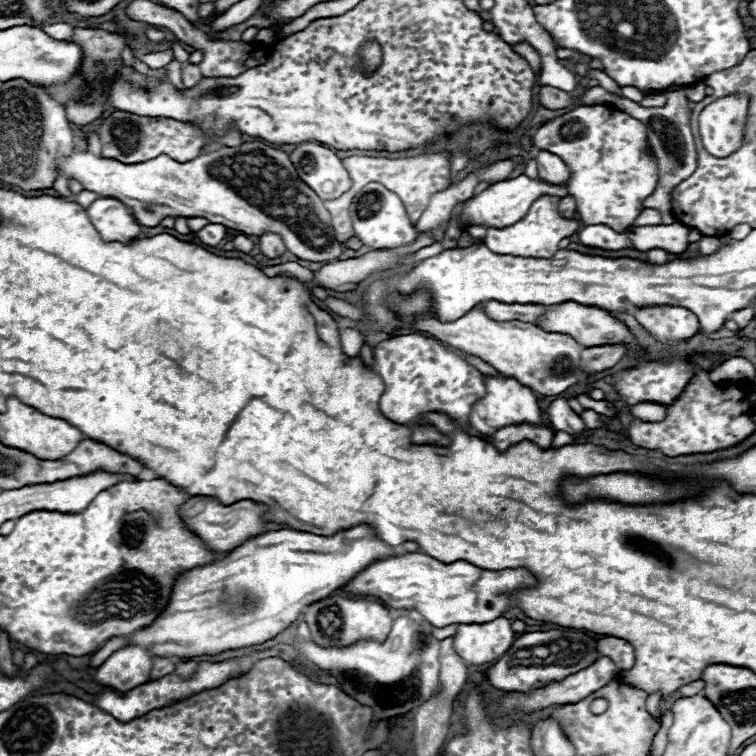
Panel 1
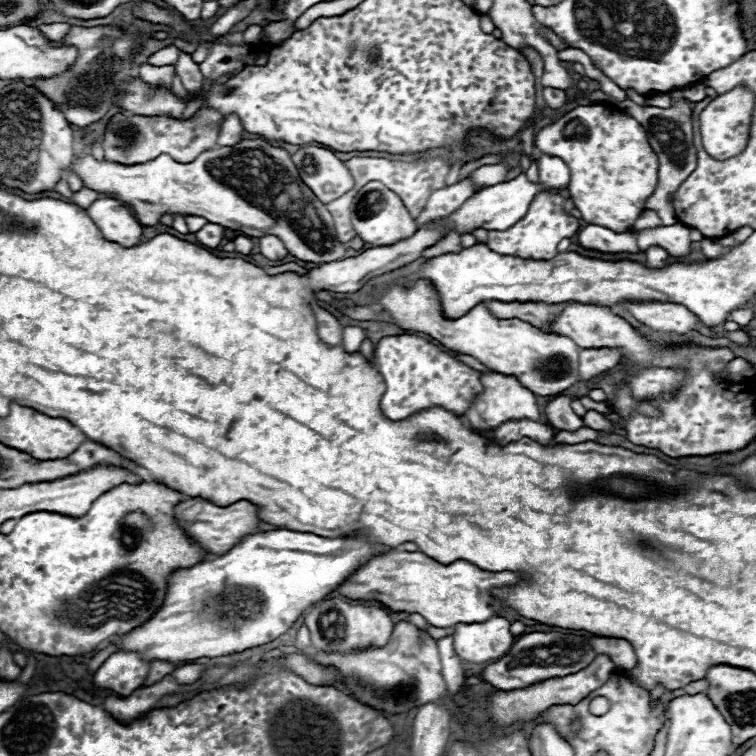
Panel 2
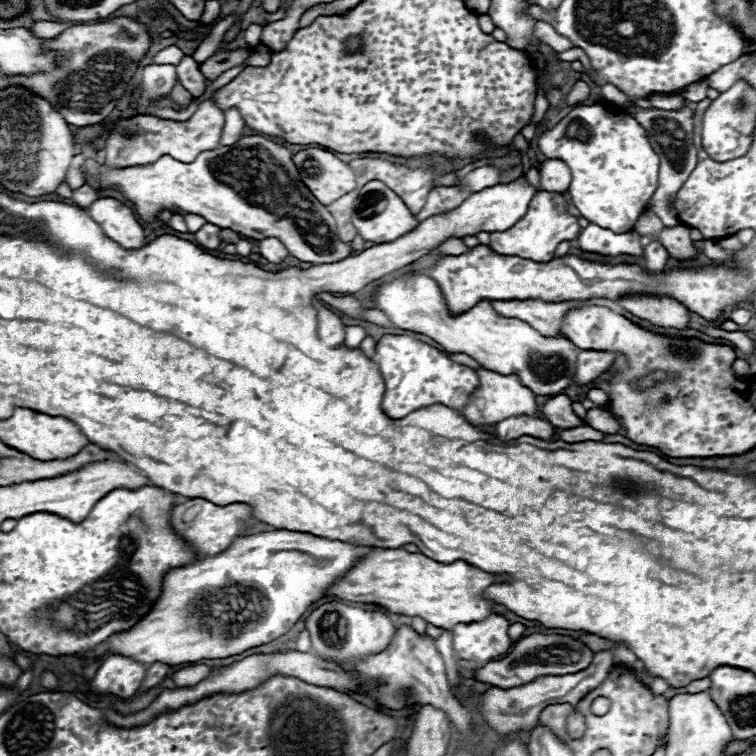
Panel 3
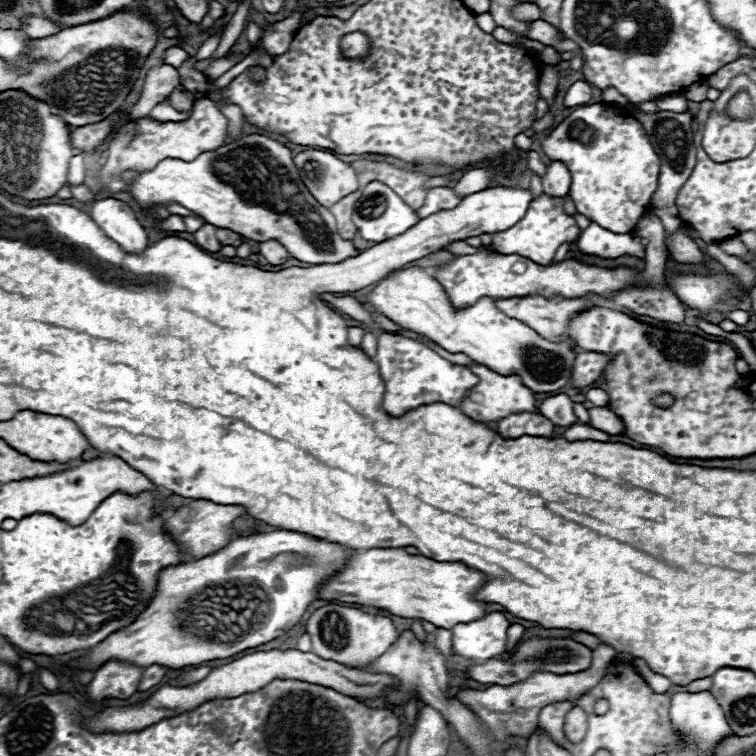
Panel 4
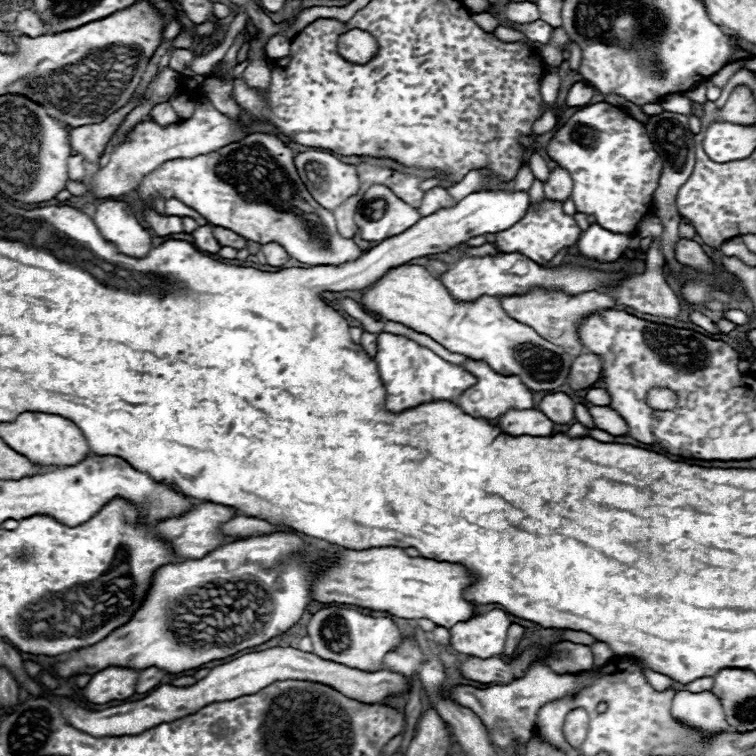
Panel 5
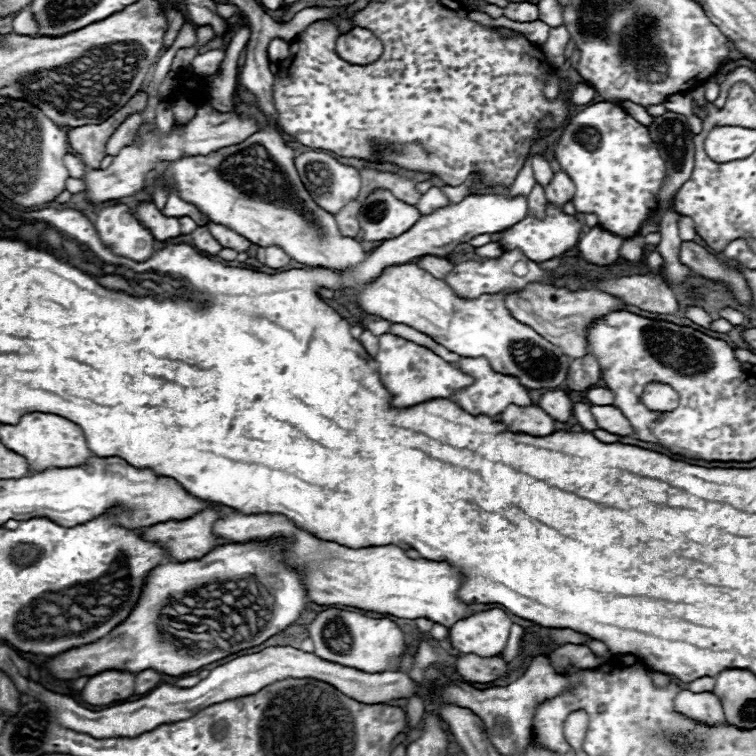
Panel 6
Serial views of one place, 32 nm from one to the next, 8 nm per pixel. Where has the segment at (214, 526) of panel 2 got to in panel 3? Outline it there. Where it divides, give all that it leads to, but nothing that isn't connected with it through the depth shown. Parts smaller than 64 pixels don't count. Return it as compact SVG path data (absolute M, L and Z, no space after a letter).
M190 498L174 508L172 524L180 532L180 536L196 548L198 554L202 556L212 556L224 552L236 538L244 536L252 526L256 518L252 514L252 506L240 502L240 504L230 504L230 506L216 506L204 498Z

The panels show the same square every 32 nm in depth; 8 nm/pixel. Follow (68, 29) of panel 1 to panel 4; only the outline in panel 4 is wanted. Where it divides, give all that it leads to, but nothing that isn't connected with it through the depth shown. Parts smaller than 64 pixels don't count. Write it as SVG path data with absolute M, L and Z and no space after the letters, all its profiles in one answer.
M28 16L28 18L24 18L22 30L26 30L26 34L30 34L32 38L46 38L46 36L58 34L62 28L60 28L60 26L56 26L56 24L54 24L54 22L50 22L50 20Z

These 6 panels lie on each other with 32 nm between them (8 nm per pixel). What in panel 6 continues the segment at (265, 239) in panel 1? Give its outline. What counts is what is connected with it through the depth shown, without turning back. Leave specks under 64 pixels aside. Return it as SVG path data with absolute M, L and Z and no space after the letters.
M266 246L264 250L266 250L266 266L270 268L284 268L290 262L288 254L284 254L284 250L280 250L278 246Z

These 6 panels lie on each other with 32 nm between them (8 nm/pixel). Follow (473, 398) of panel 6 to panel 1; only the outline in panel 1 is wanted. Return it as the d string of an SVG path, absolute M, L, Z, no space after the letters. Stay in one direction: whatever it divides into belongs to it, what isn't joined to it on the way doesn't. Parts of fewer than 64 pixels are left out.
M488 376L486 378L486 396L480 398L472 406L472 412L470 412L472 428L486 436L486 434L496 434L496 430L500 430L500 426L510 426L510 424L520 424L520 422L532 422L534 426L544 424L544 414L538 406L536 394L514 378L504 380L504 378Z

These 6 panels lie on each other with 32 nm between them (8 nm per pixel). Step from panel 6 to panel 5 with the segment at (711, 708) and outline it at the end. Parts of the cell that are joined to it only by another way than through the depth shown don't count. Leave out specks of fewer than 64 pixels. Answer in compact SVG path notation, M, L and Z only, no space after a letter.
M676 692L674 698L672 698L672 716L678 722L686 724L686 726L702 730L704 736L714 736L722 730L730 730L726 718L724 718L724 710L722 710L718 698L712 692L698 692L698 694L694 694L694 692Z

